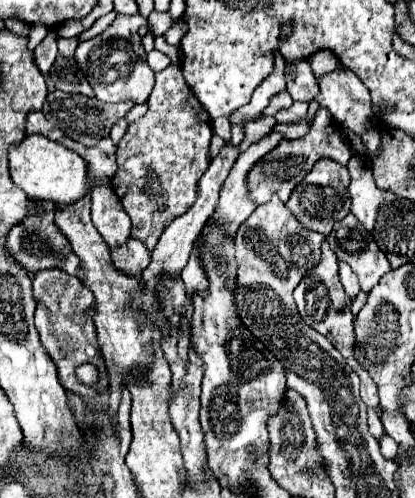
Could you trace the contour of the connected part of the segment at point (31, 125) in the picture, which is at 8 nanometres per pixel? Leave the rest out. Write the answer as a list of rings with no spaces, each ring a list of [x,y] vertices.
[[[31,110],[27,116],[27,136],[31,136],[31,134],[41,134],[51,140],[67,140],[67,136],[59,128],[55,128],[53,124],[47,122],[43,112],[35,112],[35,110]]]

